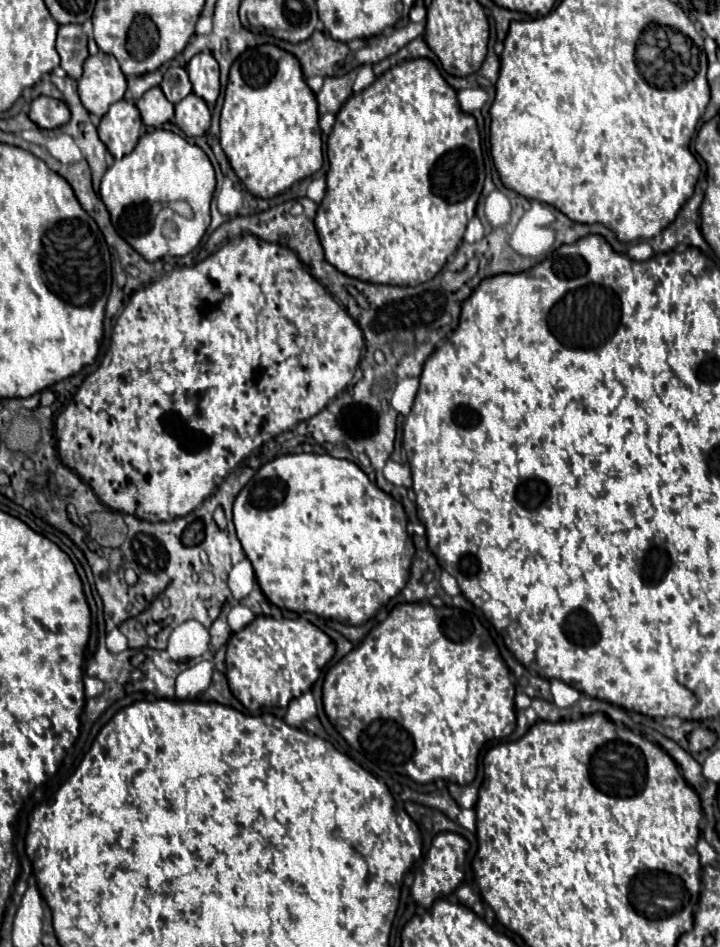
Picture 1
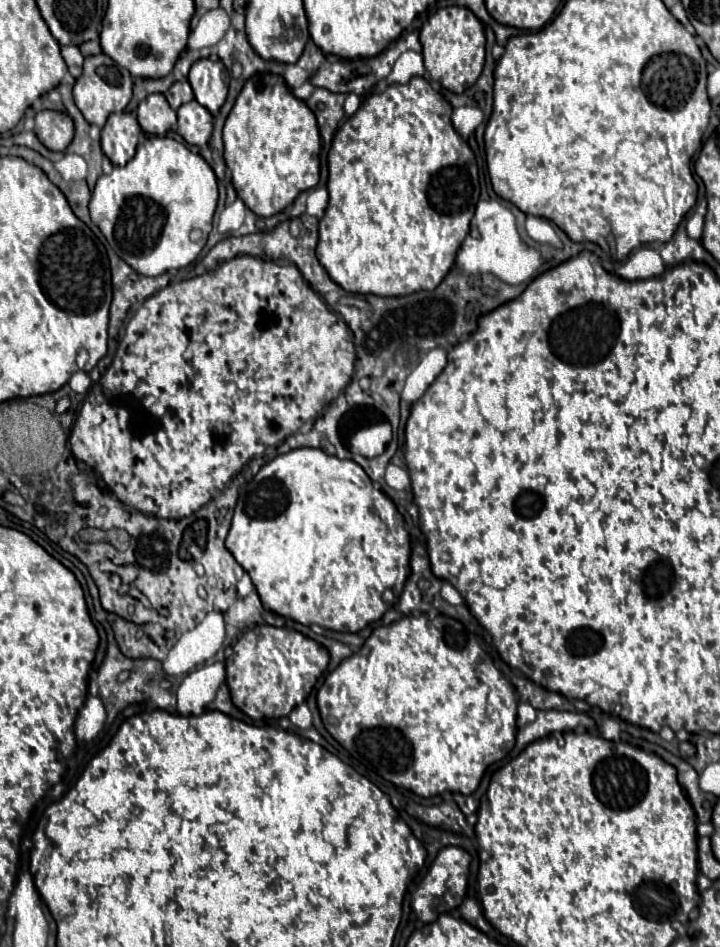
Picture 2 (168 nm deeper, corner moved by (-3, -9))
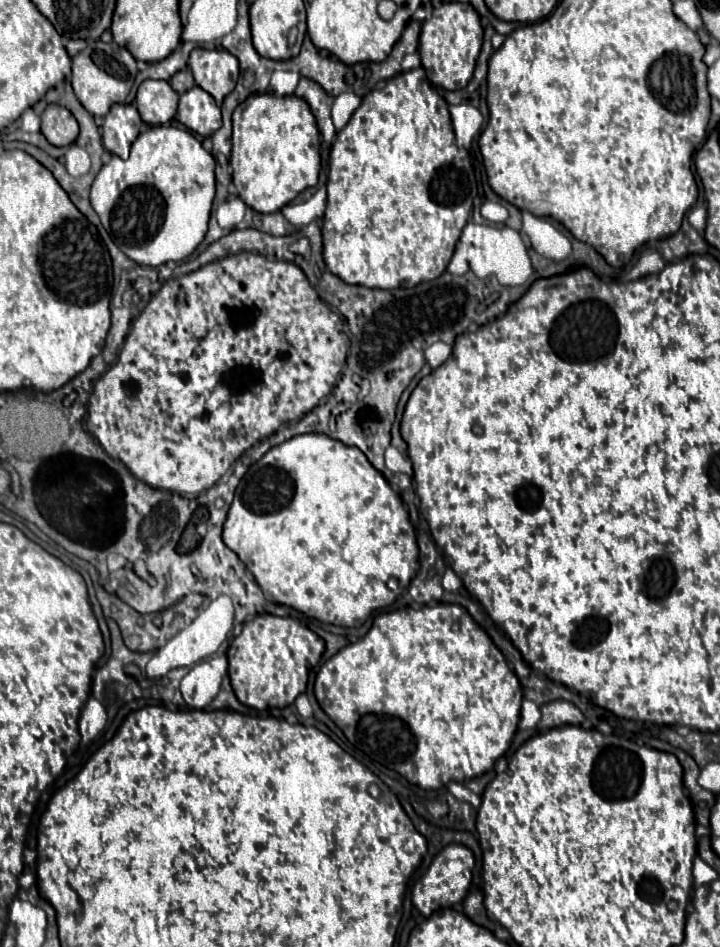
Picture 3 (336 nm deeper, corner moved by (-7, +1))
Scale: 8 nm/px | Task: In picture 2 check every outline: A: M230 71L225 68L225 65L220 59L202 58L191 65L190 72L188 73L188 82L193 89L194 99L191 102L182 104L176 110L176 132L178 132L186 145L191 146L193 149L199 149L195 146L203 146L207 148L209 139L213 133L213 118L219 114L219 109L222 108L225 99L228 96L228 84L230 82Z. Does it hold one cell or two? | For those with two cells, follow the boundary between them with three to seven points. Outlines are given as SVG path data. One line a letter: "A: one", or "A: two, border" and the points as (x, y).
A: two, border (193, 99), (198, 101), (214, 116)

